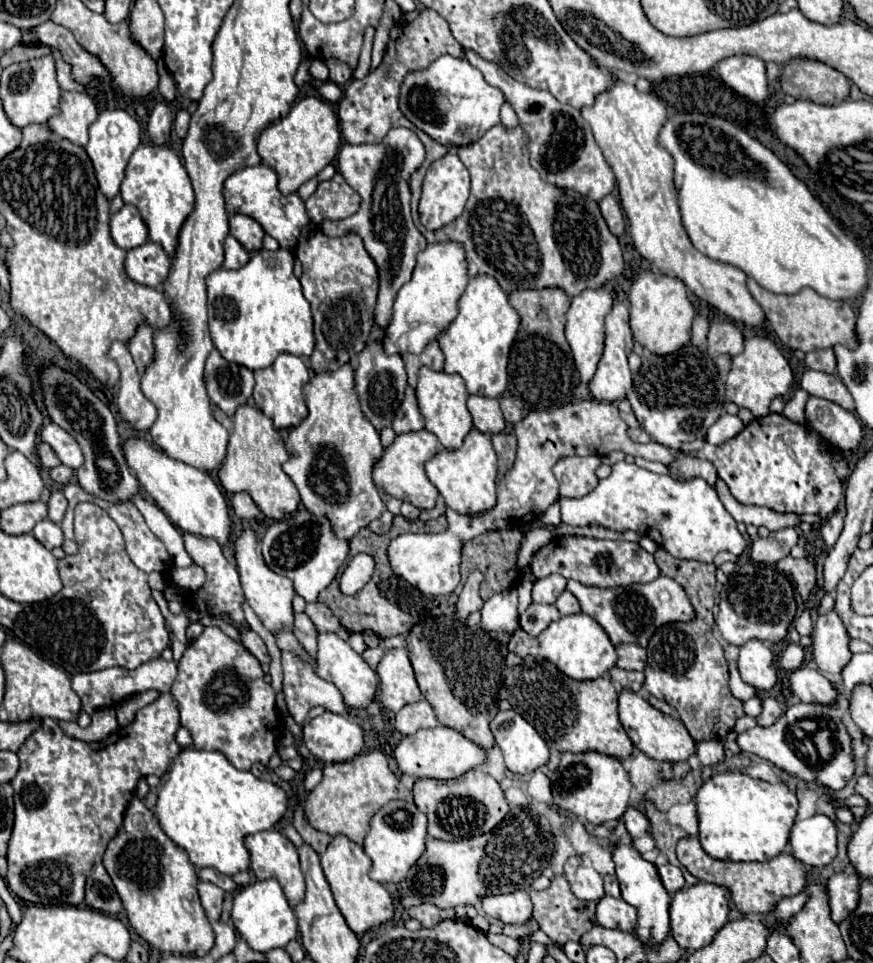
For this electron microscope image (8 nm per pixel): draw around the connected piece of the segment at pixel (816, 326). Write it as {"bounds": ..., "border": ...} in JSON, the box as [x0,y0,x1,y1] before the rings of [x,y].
{"bounds":[747,278,857,350],"border":[[[747,278],[747,288],[753,294],[753,298],[759,302],[759,306],[765,312],[765,320],[775,330],[779,340],[793,348],[793,350],[821,350],[821,348],[833,348],[835,344],[847,344],[853,348],[857,344],[855,340],[855,312],[847,302],[841,300],[829,300],[811,288],[803,288],[801,292],[793,296],[785,294],[773,294],[765,288],[761,288],[753,278]]]}

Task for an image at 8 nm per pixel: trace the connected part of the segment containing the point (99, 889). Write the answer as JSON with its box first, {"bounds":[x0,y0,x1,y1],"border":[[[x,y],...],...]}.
{"bounds":[85,864,123,916],"border":[[[95,864],[93,872],[89,874],[87,888],[85,888],[85,904],[113,916],[117,916],[123,910],[121,898],[117,896],[117,890],[103,864]]]}

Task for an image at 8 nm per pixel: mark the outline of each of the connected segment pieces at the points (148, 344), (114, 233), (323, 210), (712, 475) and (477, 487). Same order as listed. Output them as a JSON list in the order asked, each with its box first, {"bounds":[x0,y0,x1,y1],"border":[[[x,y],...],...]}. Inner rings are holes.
[{"bounds":[127,324,155,374],"border":[[[139,324],[127,346],[129,346],[129,352],[135,360],[135,366],[137,366],[139,374],[143,374],[145,368],[151,364],[153,352],[155,352],[153,350],[153,330],[151,330],[151,326]]]},{"bounds":[111,204,149,248],"border":[[[125,204],[119,212],[111,216],[111,238],[119,248],[137,248],[147,242],[147,236],[149,228],[145,228],[145,220],[141,220],[141,214],[135,206]]]},{"bounds":[305,172,359,224],"border":[[[337,172],[331,180],[321,182],[317,192],[305,202],[307,212],[313,224],[319,224],[323,218],[339,220],[357,212],[359,194],[345,182],[345,178]]]},{"bounds":[667,452,717,486],"border":[[[675,452],[673,464],[669,464],[667,468],[669,468],[669,476],[679,478],[679,480],[689,480],[689,478],[701,476],[711,486],[717,480],[717,470],[709,460],[701,460],[693,454],[687,454],[687,452]]]},{"bounds":[425,428,497,514],"border":[[[473,428],[463,446],[455,450],[441,448],[425,464],[429,480],[437,486],[439,494],[445,498],[445,504],[459,514],[479,514],[495,506],[495,476],[497,476],[497,458],[491,444],[491,438]]]}]

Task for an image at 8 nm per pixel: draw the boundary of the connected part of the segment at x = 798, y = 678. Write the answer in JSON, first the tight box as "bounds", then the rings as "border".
{"bounds":[791,666,839,706],"border":[[[801,666],[791,672],[791,690],[801,702],[813,702],[823,706],[835,704],[839,694],[825,678],[825,674],[817,672],[817,668],[811,666]]]}

